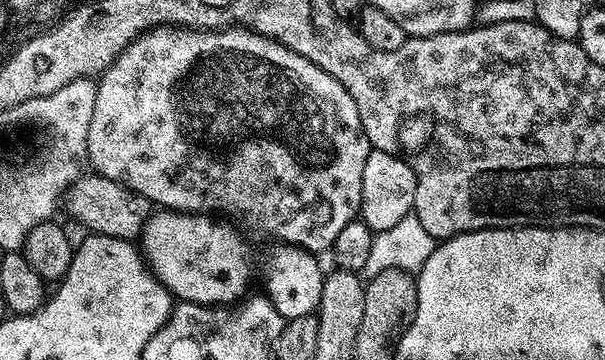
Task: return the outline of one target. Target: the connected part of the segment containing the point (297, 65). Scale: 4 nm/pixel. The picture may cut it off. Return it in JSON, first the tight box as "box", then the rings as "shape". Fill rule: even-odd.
{"box":[87,27,371,255],"shape":[[[162,27],[162,28],[159,28],[159,29],[153,29],[153,30],[150,30],[150,31],[149,31],[149,32],[147,32],[147,33],[142,33],[142,34],[141,34],[141,36],[140,36],[140,37],[138,37],[138,38],[137,38],[137,40],[136,40],[136,41],[133,41],[133,42],[132,42],[132,44],[130,44],[130,45],[129,45],[129,46],[128,46],[128,48],[126,48],[126,49],[125,49],[125,50],[124,50],[124,52],[122,52],[122,53],[120,53],[120,55],[119,55],[119,56],[118,56],[118,57],[117,57],[117,59],[116,59],[116,61],[115,61],[115,63],[114,63],[114,64],[113,64],[113,66],[112,66],[112,67],[110,67],[110,68],[109,68],[109,69],[108,69],[108,71],[107,71],[107,72],[106,72],[106,73],[103,73],[103,74],[101,74],[101,76],[100,76],[100,78],[99,78],[99,80],[98,80],[98,81],[97,81],[97,82],[96,82],[96,84],[97,84],[97,94],[96,94],[96,95],[95,95],[95,111],[94,111],[94,115],[93,115],[93,116],[92,116],[92,118],[91,118],[91,125],[90,125],[90,131],[89,131],[89,132],[88,132],[88,134],[87,134],[87,151],[88,151],[88,152],[89,152],[89,158],[88,158],[88,164],[89,164],[89,165],[90,165],[90,166],[92,166],[92,168],[93,168],[93,169],[94,169],[94,170],[96,170],[96,172],[97,172],[97,173],[98,173],[98,174],[101,174],[101,175],[102,175],[102,176],[104,176],[104,177],[106,177],[106,178],[107,178],[107,179],[109,179],[109,180],[113,180],[113,181],[117,181],[117,182],[118,182],[118,183],[119,183],[119,184],[121,184],[121,185],[123,185],[123,186],[125,186],[125,187],[126,187],[126,188],[128,188],[128,189],[130,189],[130,190],[133,190],[133,191],[134,191],[134,192],[136,192],[136,193],[138,193],[138,194],[139,194],[139,195],[141,195],[141,196],[145,196],[145,197],[146,197],[146,198],[147,198],[147,200],[149,200],[149,201],[151,201],[151,202],[152,202],[152,204],[153,204],[153,205],[154,205],[154,206],[157,206],[157,207],[160,207],[160,208],[161,208],[161,209],[162,209],[162,210],[165,210],[165,211],[176,211],[176,212],[179,212],[179,213],[185,213],[185,214],[188,214],[188,215],[221,215],[221,214],[217,214],[217,213],[226,213],[226,215],[227,215],[227,216],[229,216],[229,217],[230,217],[230,218],[229,218],[229,217],[226,217],[226,218],[228,218],[228,220],[229,220],[229,221],[230,221],[230,222],[233,222],[233,223],[236,223],[236,224],[237,224],[237,225],[238,225],[238,226],[241,226],[241,225],[246,225],[246,227],[247,227],[247,228],[249,228],[249,229],[254,229],[254,231],[255,231],[255,232],[257,232],[257,233],[262,233],[262,235],[263,235],[263,236],[265,236],[265,237],[274,237],[274,239],[275,239],[275,240],[277,240],[277,241],[281,241],[281,242],[277,242],[277,243],[284,243],[284,244],[285,244],[285,245],[286,245],[286,246],[289,246],[289,247],[296,247],[296,248],[298,248],[298,249],[307,249],[307,250],[309,250],[309,252],[310,252],[310,253],[312,253],[312,254],[314,254],[314,255],[321,255],[321,252],[323,252],[323,251],[324,251],[324,249],[325,249],[325,252],[326,252],[326,251],[329,251],[329,250],[332,250],[332,248],[333,248],[333,244],[334,244],[334,243],[335,243],[335,239],[336,239],[336,238],[337,238],[337,236],[338,236],[338,235],[339,235],[339,231],[343,231],[343,227],[347,227],[347,223],[351,223],[351,222],[352,222],[352,221],[354,221],[354,220],[355,220],[355,218],[356,218],[356,217],[357,217],[357,216],[358,216],[358,213],[359,213],[359,210],[360,210],[360,208],[361,208],[361,184],[362,184],[362,183],[363,183],[363,163],[367,163],[367,155],[368,155],[368,154],[369,154],[369,150],[370,150],[370,148],[371,148],[371,146],[370,146],[370,143],[369,143],[369,140],[368,140],[368,139],[367,139],[367,135],[366,135],[366,134],[365,134],[365,132],[364,132],[364,131],[363,131],[363,123],[362,123],[362,122],[361,122],[361,120],[360,120],[360,119],[359,119],[359,111],[358,111],[358,110],[357,110],[357,104],[356,104],[356,103],[355,103],[355,99],[351,99],[351,95],[350,95],[350,94],[349,94],[349,91],[348,91],[348,90],[347,90],[347,89],[344,89],[344,87],[343,87],[343,86],[342,86],[342,85],[340,85],[340,84],[339,84],[339,82],[338,82],[338,81],[337,81],[337,80],[335,80],[335,78],[334,78],[334,77],[332,77],[332,76],[331,76],[331,75],[327,75],[327,71],[323,71],[323,70],[322,70],[322,69],[320,69],[320,68],[319,68],[319,67],[315,67],[315,63],[311,63],[311,62],[310,62],[310,61],[308,61],[308,60],[307,60],[307,59],[303,59],[303,55],[299,55],[299,54],[298,54],[298,53],[296,53],[296,52],[295,52],[295,51],[291,51],[291,50],[290,50],[290,49],[289,49],[289,48],[287,48],[287,47],[286,47],[286,46],[285,46],[285,45],[281,45],[281,44],[279,44],[279,43],[278,43],[278,41],[273,41],[273,40],[271,40],[271,38],[269,38],[269,37],[261,37],[261,36],[260,36],[260,35],[259,35],[259,34],[258,34],[258,33],[255,33],[255,32],[252,32],[252,31],[250,31],[250,30],[248,30],[248,29],[243,29],[243,28],[240,28],[240,27],[229,27],[229,28],[226,28],[226,29],[225,29],[225,30],[224,30],[224,31],[198,31],[198,30],[195,30],[195,29],[183,29],[183,28],[180,28],[180,27]]]}

